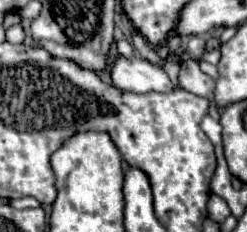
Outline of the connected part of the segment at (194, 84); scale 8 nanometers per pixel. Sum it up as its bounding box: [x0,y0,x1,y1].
[178,59,214,97]

